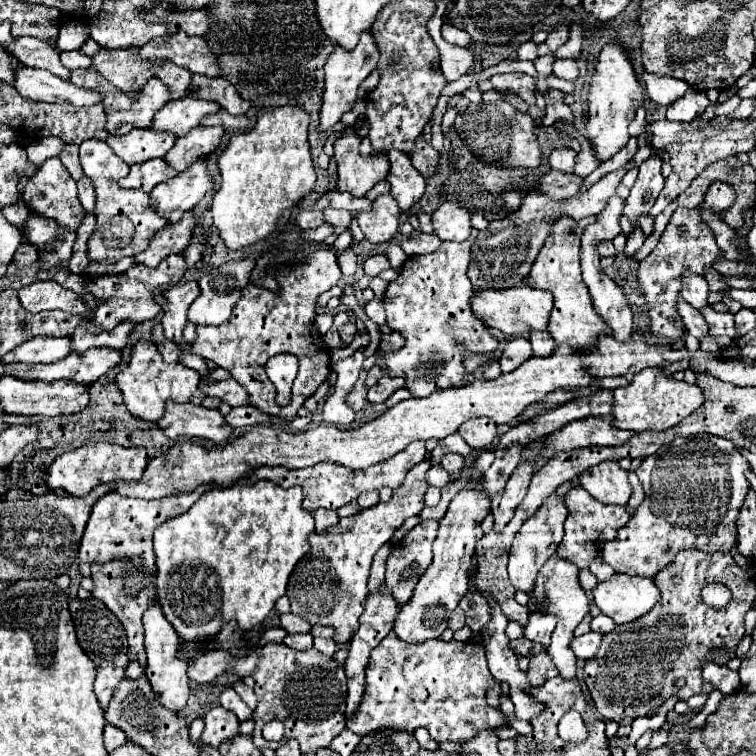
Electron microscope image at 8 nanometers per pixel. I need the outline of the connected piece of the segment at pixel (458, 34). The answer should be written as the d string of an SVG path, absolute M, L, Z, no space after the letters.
M443 25L443 39L447 43L453 43L453 45L461 45L461 47L471 47L473 45L473 39L469 39L469 33L465 33L463 29L457 29L453 25Z

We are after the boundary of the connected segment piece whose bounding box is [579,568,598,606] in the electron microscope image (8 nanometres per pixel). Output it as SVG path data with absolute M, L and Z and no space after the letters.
M585 568L580 570L579 580L581 587L584 589L585 593L591 600L590 606L594 605L592 600L592 591L598 583L597 578L588 568Z

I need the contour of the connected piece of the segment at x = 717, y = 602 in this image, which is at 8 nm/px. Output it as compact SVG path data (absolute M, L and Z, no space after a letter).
M709 583L709 585L705 585L705 589L701 589L701 593L703 593L703 601L709 607L717 607L717 609L723 609L725 605L729 605L729 599L733 597L729 593L729 587L725 587L721 583Z

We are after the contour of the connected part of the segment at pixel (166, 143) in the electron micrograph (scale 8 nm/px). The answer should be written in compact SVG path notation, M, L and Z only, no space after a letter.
M131 129L123 137L109 137L113 151L129 166L153 157L165 157L175 141L177 137L173 133L153 129Z

